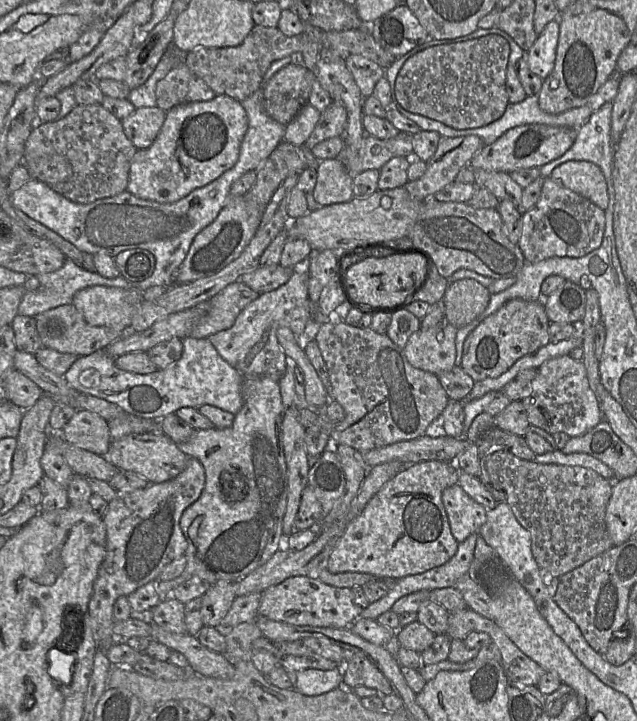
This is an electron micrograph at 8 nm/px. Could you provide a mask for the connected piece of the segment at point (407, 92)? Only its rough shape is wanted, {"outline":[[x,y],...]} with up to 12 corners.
{"outline":[[489,34],[408,58],[392,100],[457,130],[509,104]]}

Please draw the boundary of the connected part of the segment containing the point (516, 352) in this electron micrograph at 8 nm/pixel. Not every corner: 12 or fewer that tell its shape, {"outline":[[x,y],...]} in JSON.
{"outline":[[543,298],[512,299],[464,342],[459,366],[498,377],[551,342]]}

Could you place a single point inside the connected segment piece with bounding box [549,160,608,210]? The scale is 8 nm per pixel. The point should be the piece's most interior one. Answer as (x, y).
(585, 178)

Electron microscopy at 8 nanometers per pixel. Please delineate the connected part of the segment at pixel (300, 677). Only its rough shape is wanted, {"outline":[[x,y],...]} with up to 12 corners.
{"outline":[[343,668],[304,669],[294,688],[316,696],[343,687]]}

